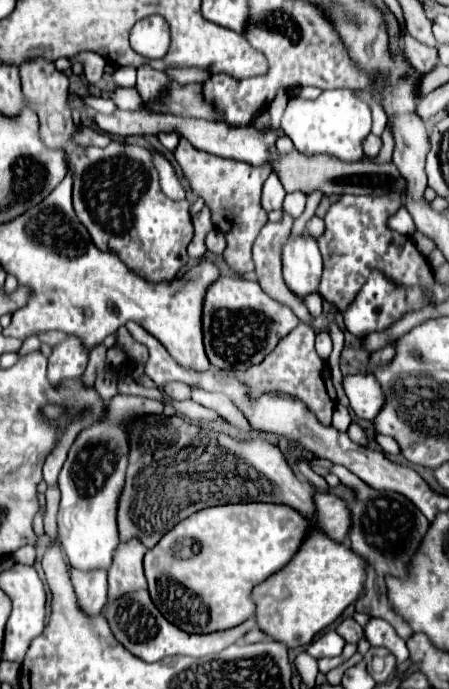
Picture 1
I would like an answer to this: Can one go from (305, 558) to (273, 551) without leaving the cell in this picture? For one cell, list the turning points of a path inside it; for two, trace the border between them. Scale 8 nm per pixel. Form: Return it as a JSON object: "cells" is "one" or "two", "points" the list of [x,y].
{"cells":"two","points":[[256,587],[266,581],[268,577],[280,571],[286,563],[290,562],[290,559],[301,547],[301,540],[304,540],[309,527]]}

